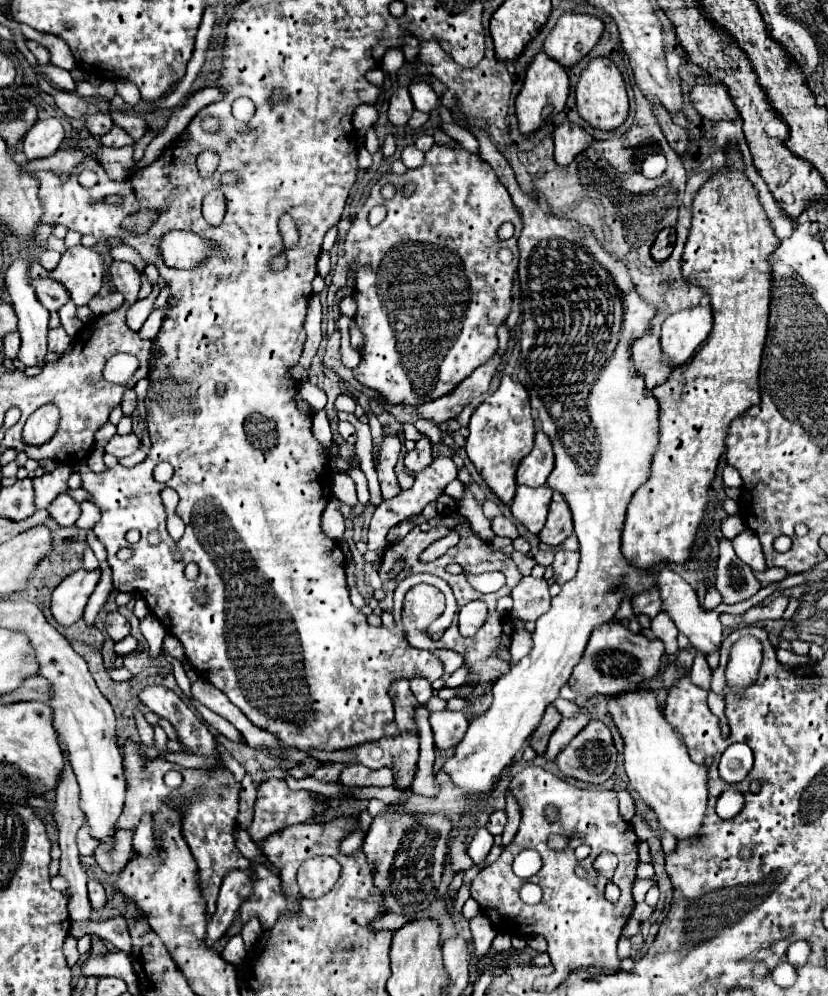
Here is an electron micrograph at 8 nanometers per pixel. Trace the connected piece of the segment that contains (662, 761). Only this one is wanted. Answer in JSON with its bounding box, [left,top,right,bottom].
[608,685,708,839]

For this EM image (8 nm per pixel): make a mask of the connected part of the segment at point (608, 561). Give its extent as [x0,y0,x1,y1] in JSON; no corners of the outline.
[440,127,777,799]

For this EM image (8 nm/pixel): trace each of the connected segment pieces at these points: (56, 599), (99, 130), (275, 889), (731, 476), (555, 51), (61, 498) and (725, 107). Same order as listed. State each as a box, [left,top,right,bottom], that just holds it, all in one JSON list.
[[52,569,100,627],[86,113,112,137],[240,863,296,929],[724,465,742,489],[544,11,604,67],[48,493,80,527],[690,81,738,121]]

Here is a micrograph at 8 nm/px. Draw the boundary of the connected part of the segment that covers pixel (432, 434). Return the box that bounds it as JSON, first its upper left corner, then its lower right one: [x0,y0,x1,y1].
[414,419,442,444]

